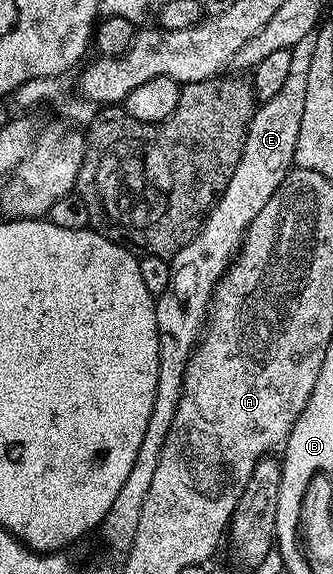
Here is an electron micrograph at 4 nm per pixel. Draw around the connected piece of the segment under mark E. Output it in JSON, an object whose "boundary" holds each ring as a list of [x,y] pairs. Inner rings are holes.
{"boundary":[[[314,34],[301,37],[301,41],[291,48],[287,78],[274,97],[264,99],[261,105],[256,106],[245,137],[245,149],[241,149],[241,161],[237,161],[237,169],[233,169],[233,177],[229,177],[229,185],[225,185],[223,196],[207,214],[199,235],[169,260],[169,289],[165,289],[165,293],[155,300],[159,360],[153,413],[149,413],[149,426],[145,429],[141,449],[137,449],[133,469],[101,524],[108,549],[118,557],[126,556],[133,545],[133,533],[137,533],[137,525],[141,521],[141,505],[145,505],[145,496],[153,482],[165,437],[169,437],[169,429],[173,425],[173,413],[177,413],[177,405],[183,396],[187,362],[191,360],[191,354],[195,352],[195,346],[205,330],[209,308],[215,298],[215,287],[231,266],[232,259],[239,254],[239,247],[253,217],[265,209],[265,201],[277,193],[281,181],[285,181],[288,171],[292,170],[297,153],[297,133],[301,133],[301,117],[305,114],[309,65],[313,65],[314,48]]]}

